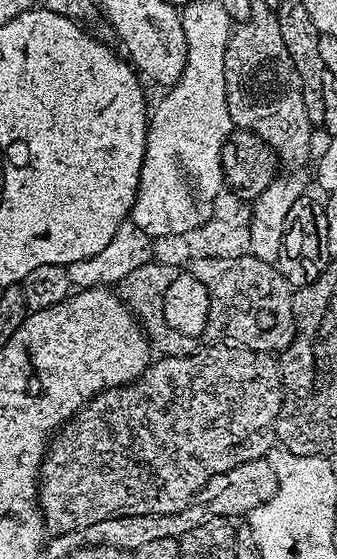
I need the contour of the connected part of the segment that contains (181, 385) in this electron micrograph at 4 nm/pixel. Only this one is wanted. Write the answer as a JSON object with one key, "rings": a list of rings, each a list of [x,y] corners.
{"rings":[[[208,344],[205,347],[205,350],[200,350],[189,358],[184,358],[185,356],[157,357],[142,377],[137,378],[135,382],[126,383],[125,386],[115,386],[97,394],[73,418],[68,419],[59,430],[55,431],[44,455],[44,463],[40,466],[40,482],[43,485],[38,490],[40,509],[44,512],[47,529],[53,535],[74,532],[78,528],[98,524],[98,520],[110,520],[122,516],[146,516],[147,514],[177,514],[185,510],[187,506],[193,505],[197,501],[196,493],[203,486],[207,487],[213,478],[225,474],[227,470],[238,468],[238,464],[258,460],[269,453],[267,450],[276,442],[276,417],[280,411],[282,397],[282,379],[277,359],[271,353],[250,350],[239,344]]]}

